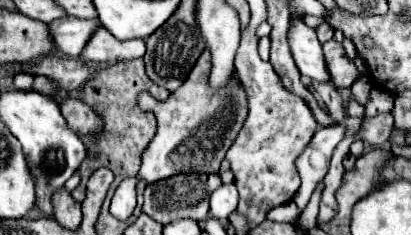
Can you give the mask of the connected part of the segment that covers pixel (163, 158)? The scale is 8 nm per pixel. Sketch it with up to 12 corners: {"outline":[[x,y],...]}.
{"outline":[[202,52],[164,102],[138,96],[158,130],[146,184],[218,172],[248,114],[238,80],[208,86]]}

